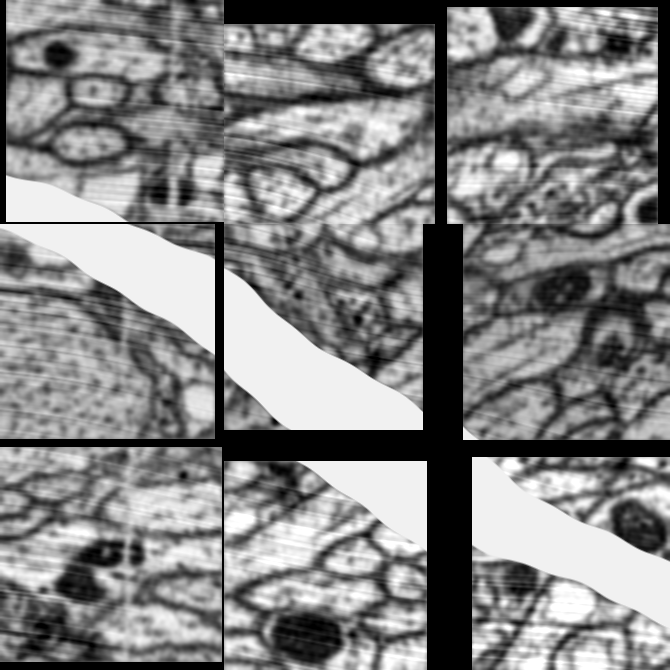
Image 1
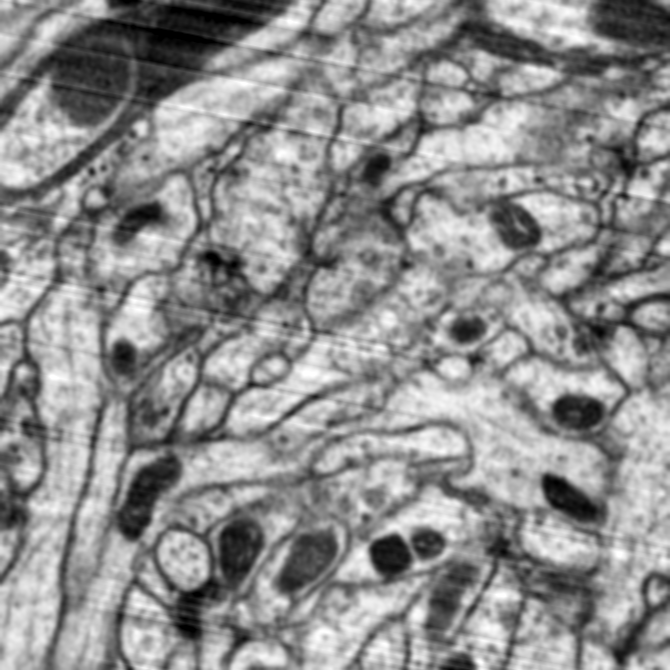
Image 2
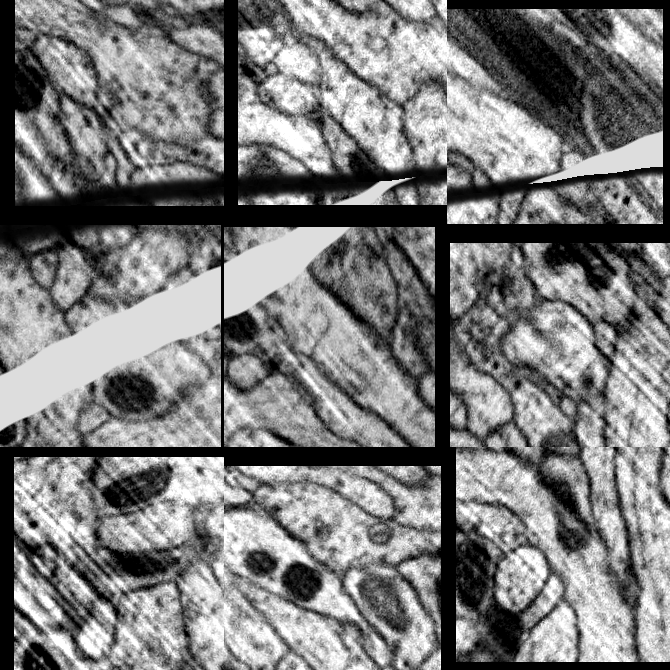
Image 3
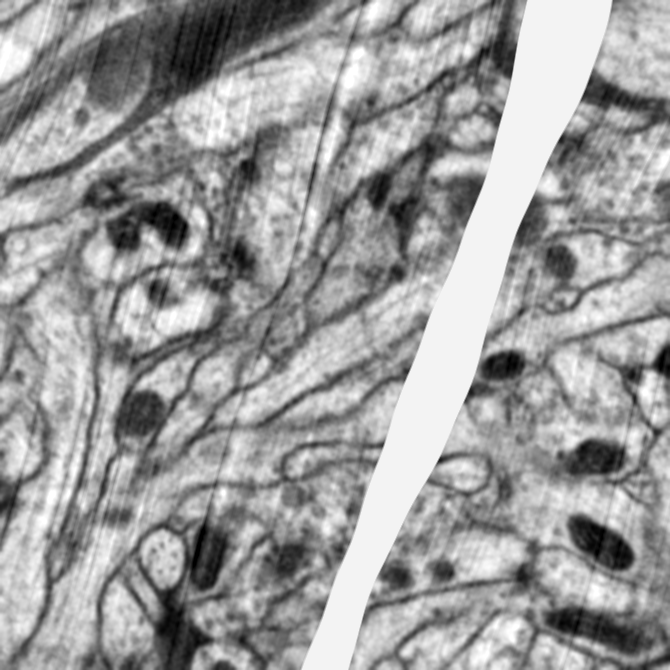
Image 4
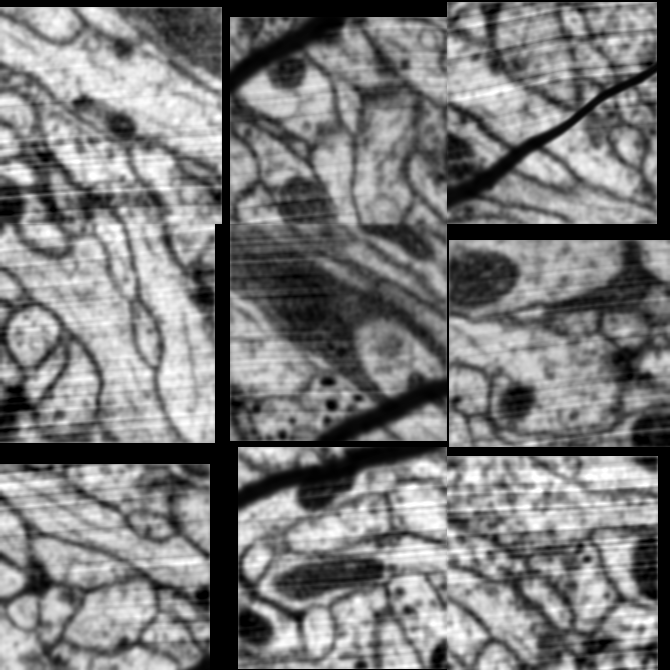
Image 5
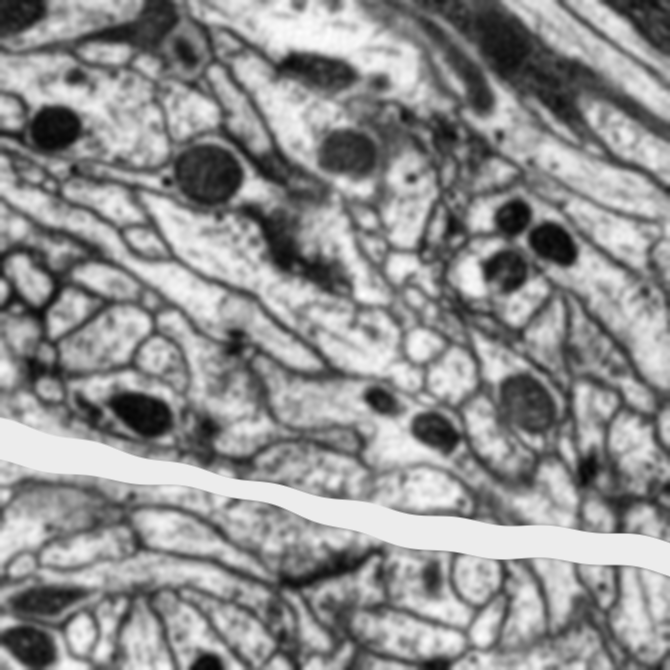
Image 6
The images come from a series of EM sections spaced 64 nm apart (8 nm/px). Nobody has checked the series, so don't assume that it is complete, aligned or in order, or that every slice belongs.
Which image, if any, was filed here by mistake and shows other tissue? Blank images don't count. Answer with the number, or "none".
1

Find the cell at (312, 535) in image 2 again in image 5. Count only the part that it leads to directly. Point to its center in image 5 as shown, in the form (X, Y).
(580, 579)

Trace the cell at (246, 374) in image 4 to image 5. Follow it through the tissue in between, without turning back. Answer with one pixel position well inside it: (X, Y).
(628, 143)

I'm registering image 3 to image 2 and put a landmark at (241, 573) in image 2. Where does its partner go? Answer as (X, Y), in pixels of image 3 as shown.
(465, 592)

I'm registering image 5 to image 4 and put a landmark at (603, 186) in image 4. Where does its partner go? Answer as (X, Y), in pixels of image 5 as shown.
(584, 397)

